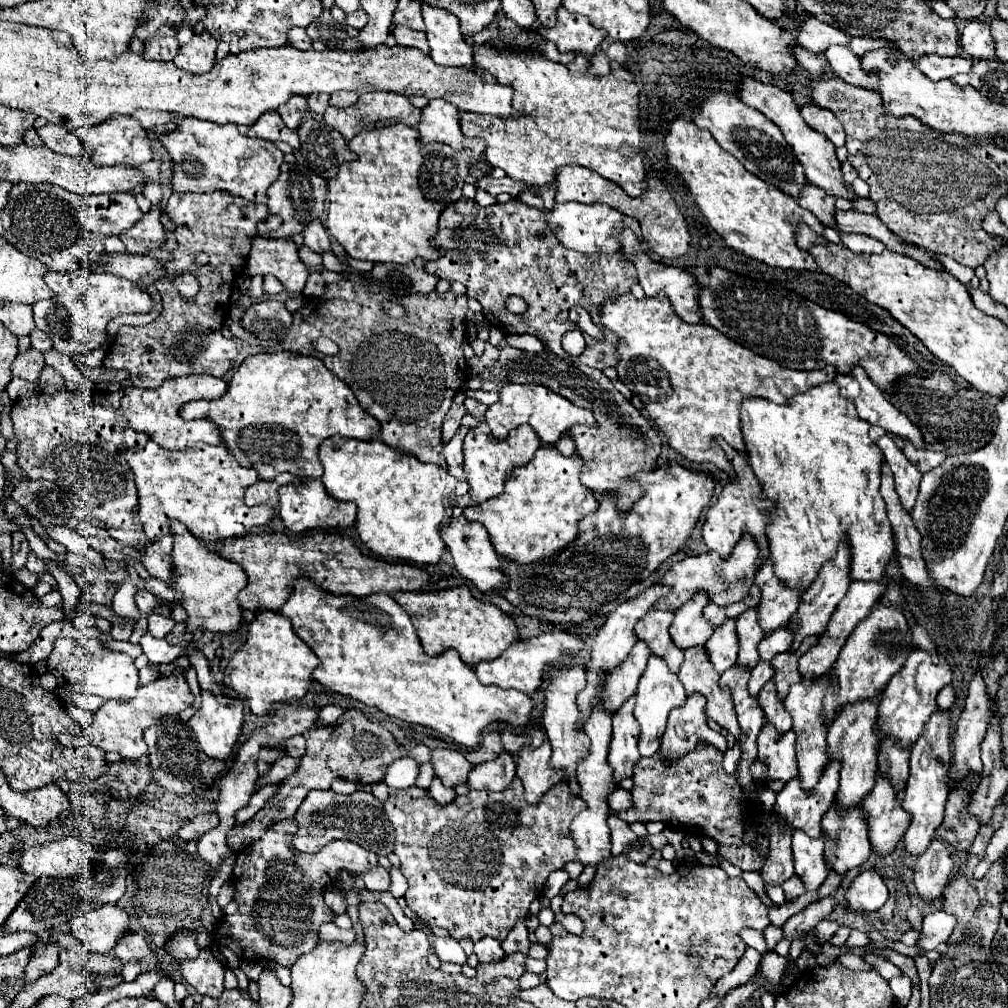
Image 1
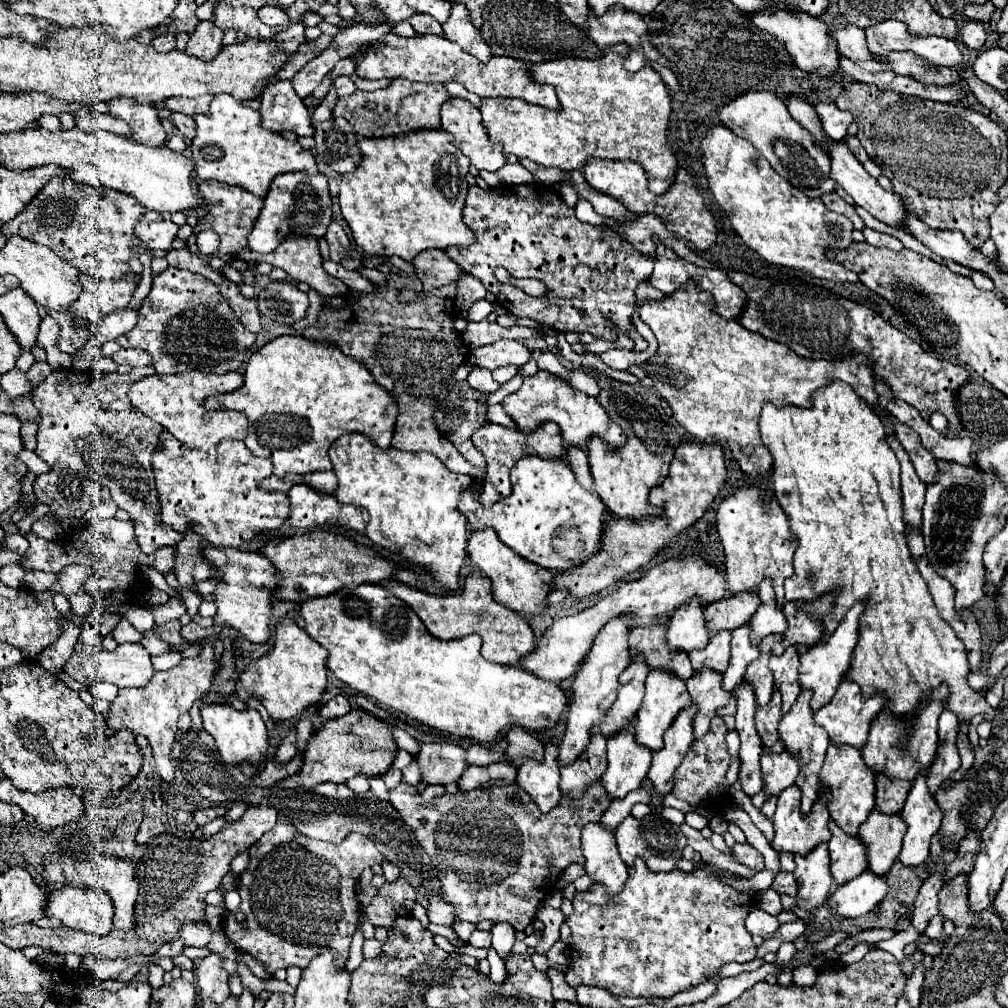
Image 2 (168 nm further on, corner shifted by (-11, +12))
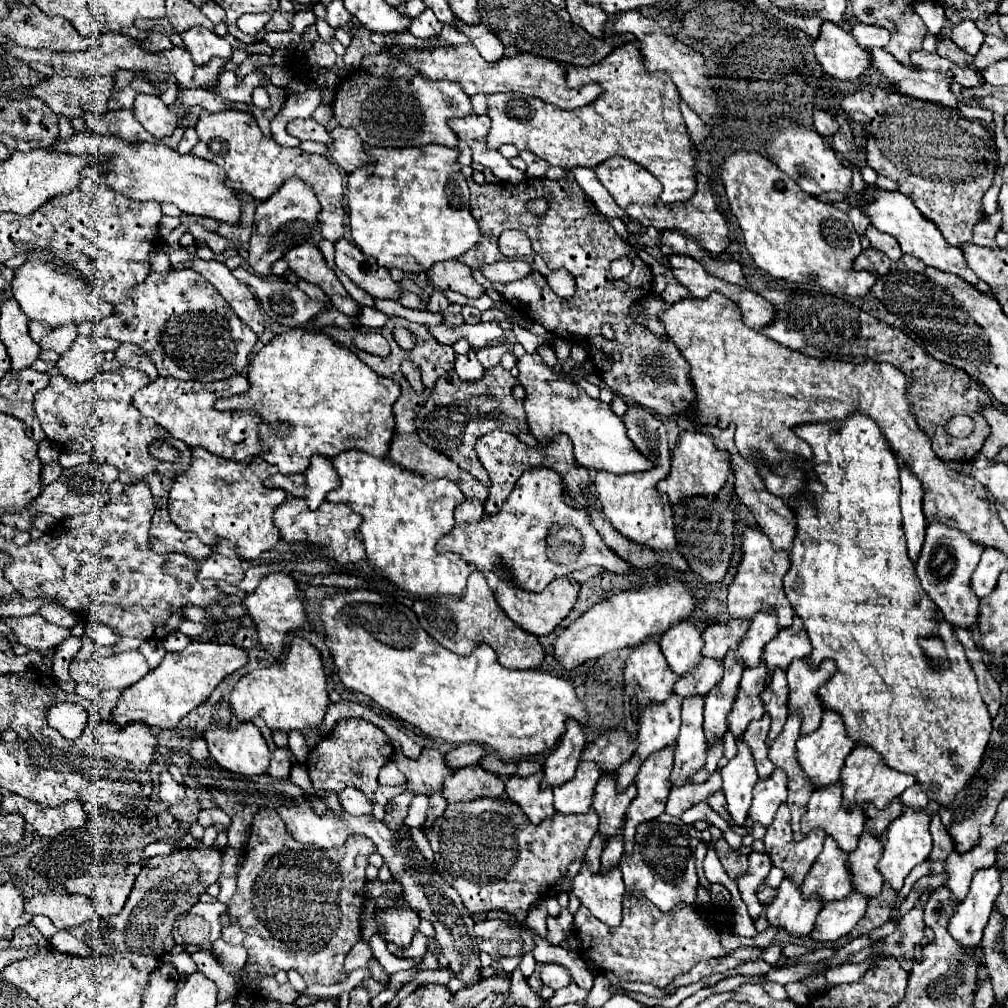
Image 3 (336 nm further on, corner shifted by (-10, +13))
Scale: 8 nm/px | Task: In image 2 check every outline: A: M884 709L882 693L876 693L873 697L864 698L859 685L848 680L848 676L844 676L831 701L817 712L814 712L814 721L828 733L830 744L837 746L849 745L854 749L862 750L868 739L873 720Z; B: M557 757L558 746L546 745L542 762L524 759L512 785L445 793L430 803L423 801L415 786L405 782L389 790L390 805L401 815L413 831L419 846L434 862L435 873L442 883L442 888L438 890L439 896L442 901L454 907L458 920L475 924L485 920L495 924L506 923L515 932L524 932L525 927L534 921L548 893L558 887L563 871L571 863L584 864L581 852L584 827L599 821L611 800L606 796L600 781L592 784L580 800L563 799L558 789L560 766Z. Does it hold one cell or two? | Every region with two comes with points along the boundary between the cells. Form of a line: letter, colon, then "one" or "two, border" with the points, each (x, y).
A: one
B: two, border (515, 784), (524, 790), (533, 804), (543, 813), (553, 808), (562, 799)

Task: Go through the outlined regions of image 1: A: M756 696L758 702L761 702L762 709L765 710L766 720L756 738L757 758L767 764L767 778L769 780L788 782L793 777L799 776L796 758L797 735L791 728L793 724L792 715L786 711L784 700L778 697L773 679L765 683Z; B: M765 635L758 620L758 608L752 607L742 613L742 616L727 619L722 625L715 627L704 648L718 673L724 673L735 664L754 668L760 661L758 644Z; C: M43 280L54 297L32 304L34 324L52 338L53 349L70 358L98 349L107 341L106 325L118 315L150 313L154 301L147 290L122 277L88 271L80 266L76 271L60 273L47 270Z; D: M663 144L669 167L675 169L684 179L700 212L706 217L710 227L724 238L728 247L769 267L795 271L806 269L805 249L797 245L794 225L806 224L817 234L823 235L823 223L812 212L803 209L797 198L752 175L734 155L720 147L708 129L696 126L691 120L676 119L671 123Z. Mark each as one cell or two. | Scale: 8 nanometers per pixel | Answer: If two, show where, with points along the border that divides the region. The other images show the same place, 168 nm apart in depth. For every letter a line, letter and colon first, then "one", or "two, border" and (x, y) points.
A: two, border (766, 721), (769, 721), (780, 733), (791, 728)
B: two, border (737, 618), (735, 623), (738, 639), (737, 663)
C: one
D: one

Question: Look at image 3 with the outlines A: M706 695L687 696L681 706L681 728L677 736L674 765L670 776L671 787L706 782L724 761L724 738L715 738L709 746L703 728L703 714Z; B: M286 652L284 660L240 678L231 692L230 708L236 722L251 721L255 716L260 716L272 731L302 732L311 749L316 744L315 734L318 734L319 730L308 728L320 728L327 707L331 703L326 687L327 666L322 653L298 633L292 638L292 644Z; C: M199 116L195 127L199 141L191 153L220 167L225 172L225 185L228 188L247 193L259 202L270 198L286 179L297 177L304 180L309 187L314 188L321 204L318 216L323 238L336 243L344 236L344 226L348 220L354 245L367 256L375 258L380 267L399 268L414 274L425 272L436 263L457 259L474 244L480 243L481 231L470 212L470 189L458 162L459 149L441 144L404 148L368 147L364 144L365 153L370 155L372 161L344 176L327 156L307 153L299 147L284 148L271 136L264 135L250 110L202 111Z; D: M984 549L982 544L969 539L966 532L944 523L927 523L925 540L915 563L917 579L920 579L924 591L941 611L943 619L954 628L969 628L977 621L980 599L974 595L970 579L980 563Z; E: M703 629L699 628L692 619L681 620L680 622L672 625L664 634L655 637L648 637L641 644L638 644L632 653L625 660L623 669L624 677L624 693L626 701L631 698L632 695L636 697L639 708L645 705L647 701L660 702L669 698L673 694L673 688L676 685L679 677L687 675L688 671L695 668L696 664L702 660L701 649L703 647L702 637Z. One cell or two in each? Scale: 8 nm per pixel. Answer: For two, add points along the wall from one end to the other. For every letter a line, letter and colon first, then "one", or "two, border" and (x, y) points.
A: two, border (708, 746), (706, 748), (704, 764), (686, 782)
B: one
C: two, border (345, 176), (343, 184), (345, 187), (346, 220)
D: one
E: two, border (658, 638), (659, 650), (663, 658), (678, 677)

